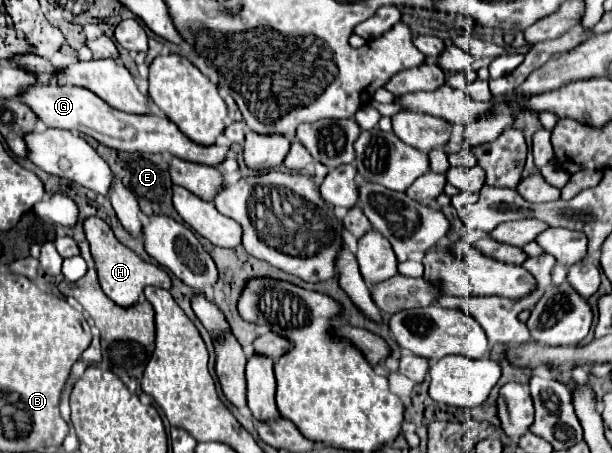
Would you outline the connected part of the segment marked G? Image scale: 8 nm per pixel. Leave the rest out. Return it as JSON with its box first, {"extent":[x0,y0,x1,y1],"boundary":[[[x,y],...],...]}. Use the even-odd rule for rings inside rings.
{"extent":[20,84,228,166],"boundary":[[[32,84],[26,90],[20,92],[20,102],[30,106],[32,112],[38,116],[40,122],[44,122],[48,128],[64,128],[80,134],[88,134],[96,138],[98,142],[112,146],[114,150],[130,150],[130,152],[152,152],[152,154],[172,154],[176,158],[184,158],[188,162],[198,162],[206,166],[218,166],[226,160],[228,146],[212,144],[212,146],[200,146],[196,142],[190,142],[188,136],[184,136],[174,122],[168,118],[158,116],[140,116],[140,114],[126,114],[116,108],[108,108],[104,100],[100,100],[94,92],[84,90],[80,86],[60,86],[60,84]]]}

